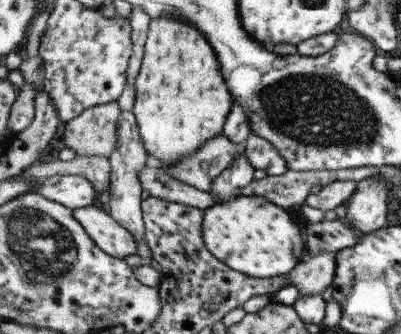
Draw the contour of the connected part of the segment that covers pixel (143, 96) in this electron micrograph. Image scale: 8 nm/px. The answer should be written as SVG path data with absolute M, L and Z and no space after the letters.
M176 16L153 18L145 52L135 84L136 101L133 111L148 154L158 158L162 168L168 168L197 152L208 140L224 134L223 129L234 100L226 78L222 75L222 66L214 46L192 24Z

